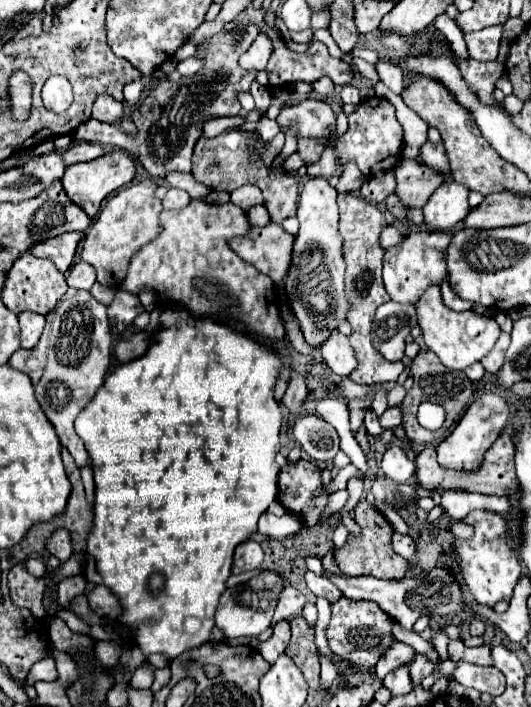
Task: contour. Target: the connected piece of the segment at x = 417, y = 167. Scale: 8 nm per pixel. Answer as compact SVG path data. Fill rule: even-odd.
M404 159L400 167L394 169L396 175L396 195L404 207L422 209L430 195L442 185L440 173L426 167L420 159Z

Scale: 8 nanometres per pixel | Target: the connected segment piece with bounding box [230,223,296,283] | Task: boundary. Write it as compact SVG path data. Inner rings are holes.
M270 223L262 229L252 227L248 237L232 239L230 247L244 261L268 275L274 283L280 283L288 275L294 241L296 237L292 233L280 229L280 225L276 223Z

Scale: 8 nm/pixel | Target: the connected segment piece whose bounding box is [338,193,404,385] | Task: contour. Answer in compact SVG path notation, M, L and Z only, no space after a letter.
M352 193L338 195L338 207L340 207L338 233L342 237L342 251L344 251L344 263L346 263L344 293L346 293L346 301L350 303L348 313L346 313L346 321L352 327L352 333L348 339L350 339L354 353L356 353L356 359L358 359L358 369L354 369L350 373L350 379L356 381L358 385L398 381L400 373L404 371L404 365L400 361L398 363L386 361L372 347L372 339L370 339L374 311L390 299L386 289L384 289L384 283L382 283L382 259L384 259L386 251L380 247L380 233L388 223L384 219L384 213L376 205L368 203L366 199L362 199L358 195L352 195Z

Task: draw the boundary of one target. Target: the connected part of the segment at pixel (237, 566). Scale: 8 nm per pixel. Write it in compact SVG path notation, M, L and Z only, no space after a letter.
M244 541L236 547L236 553L234 553L234 565L232 565L232 573L238 575L238 573L244 573L244 571L254 571L256 567L260 567L264 559L264 553L262 553L262 547L258 541Z

